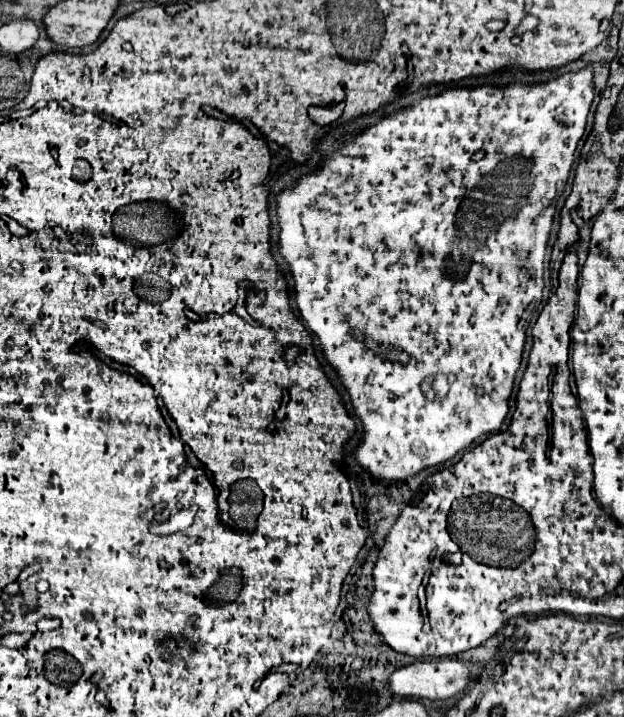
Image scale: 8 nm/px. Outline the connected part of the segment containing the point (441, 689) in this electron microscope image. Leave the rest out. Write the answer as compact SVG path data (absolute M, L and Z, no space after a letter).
M417 660L407 666L397 668L389 676L389 690L399 698L415 698L415 700L445 700L457 696L469 684L469 668L459 660Z

